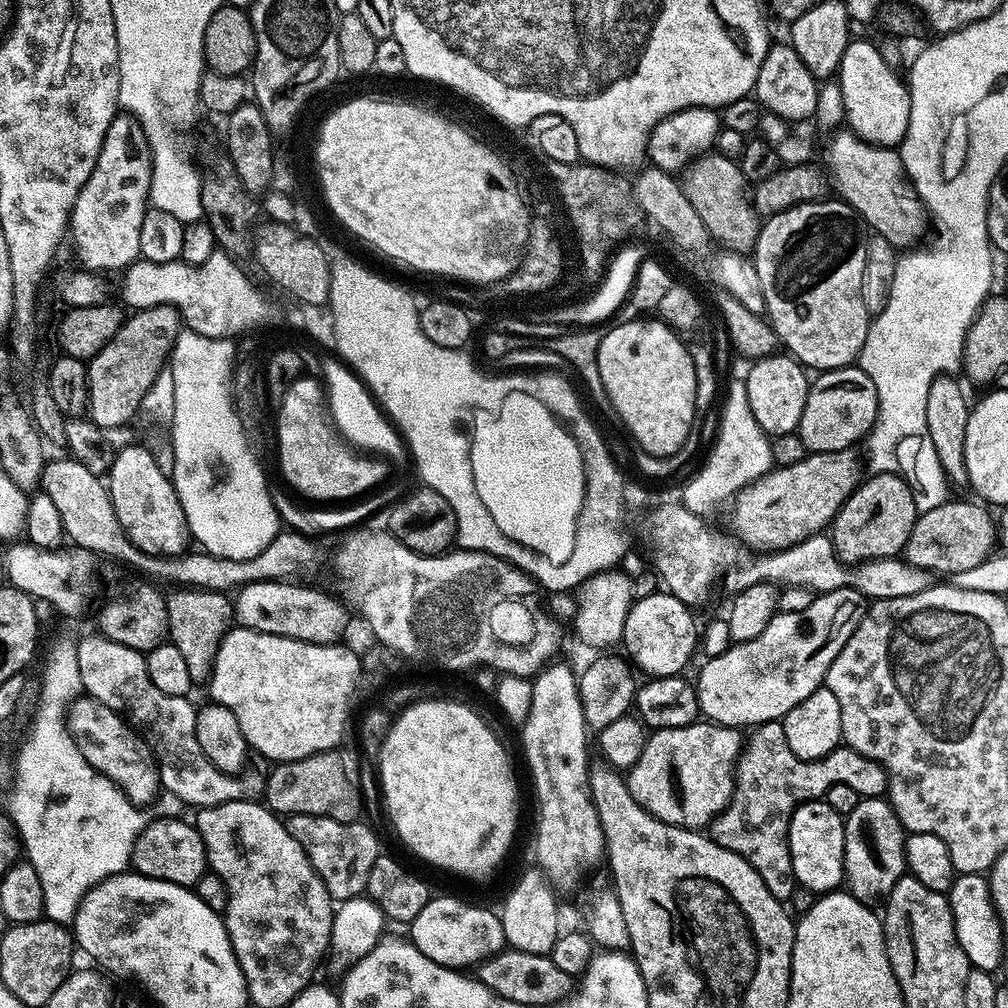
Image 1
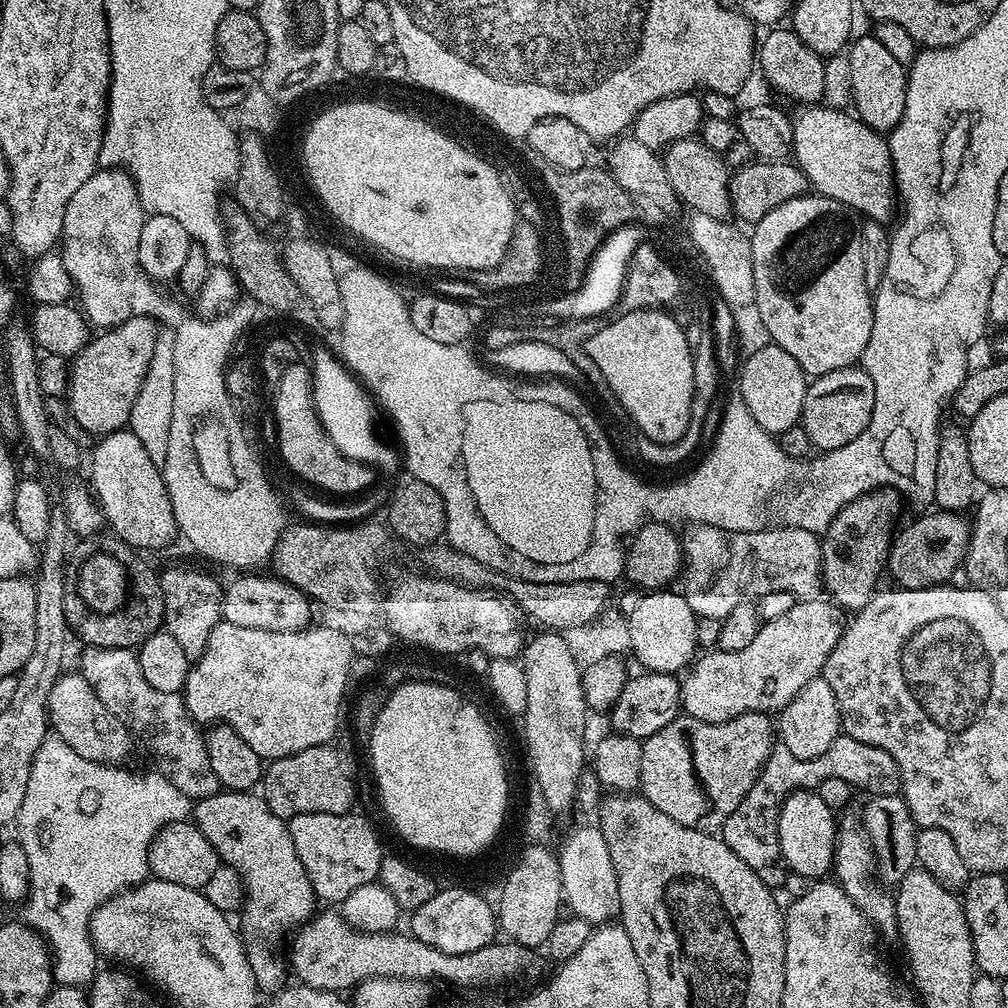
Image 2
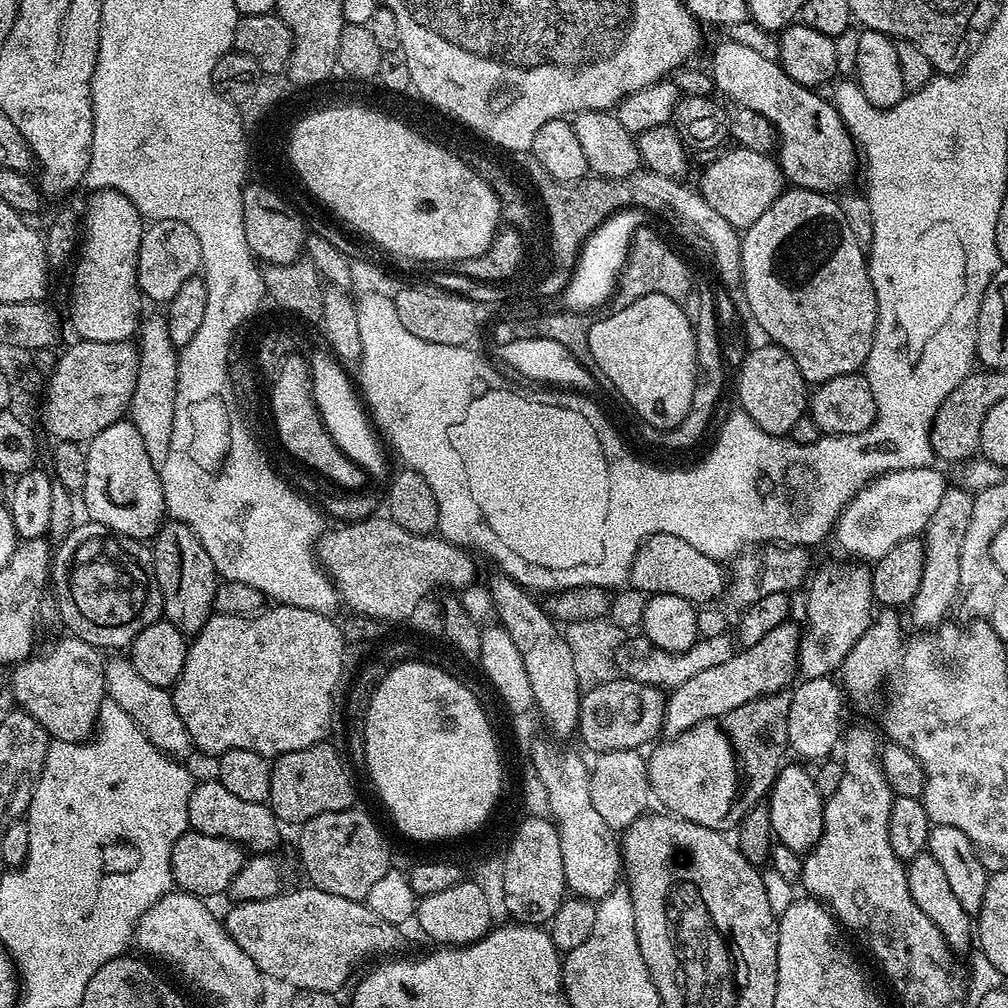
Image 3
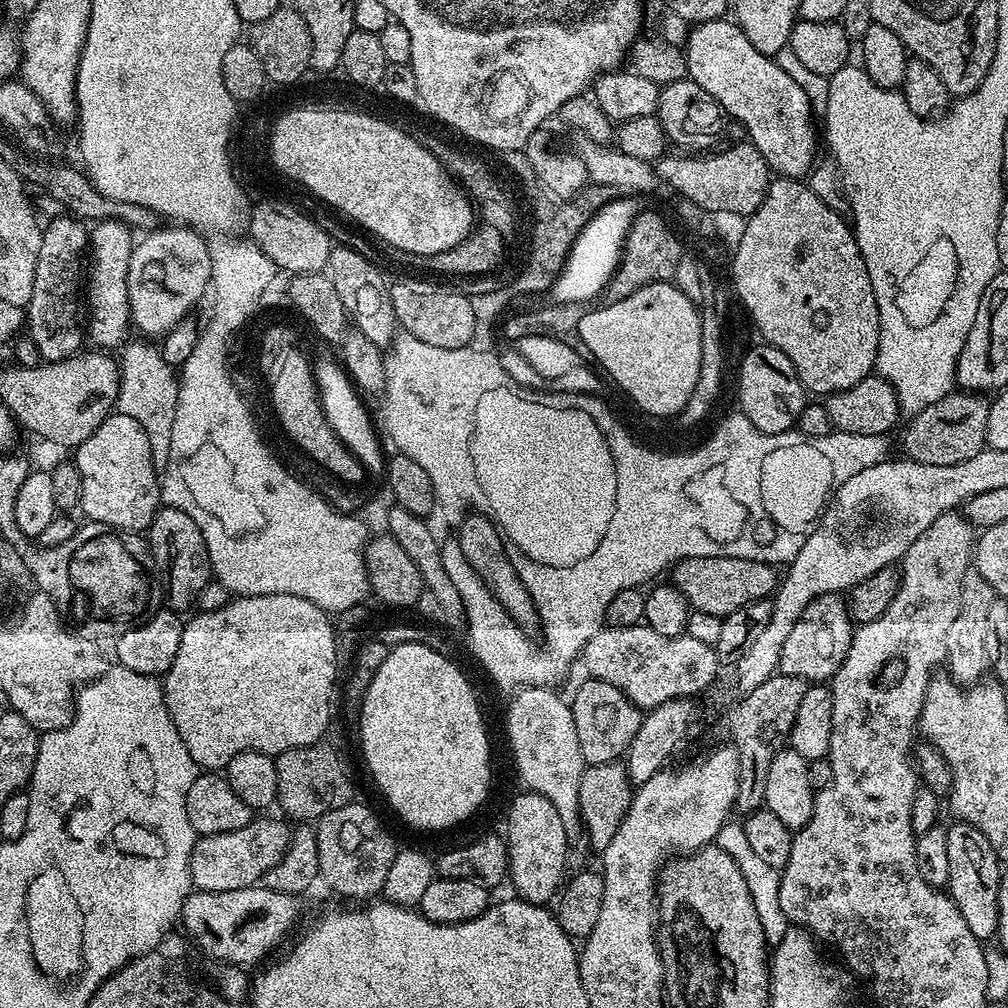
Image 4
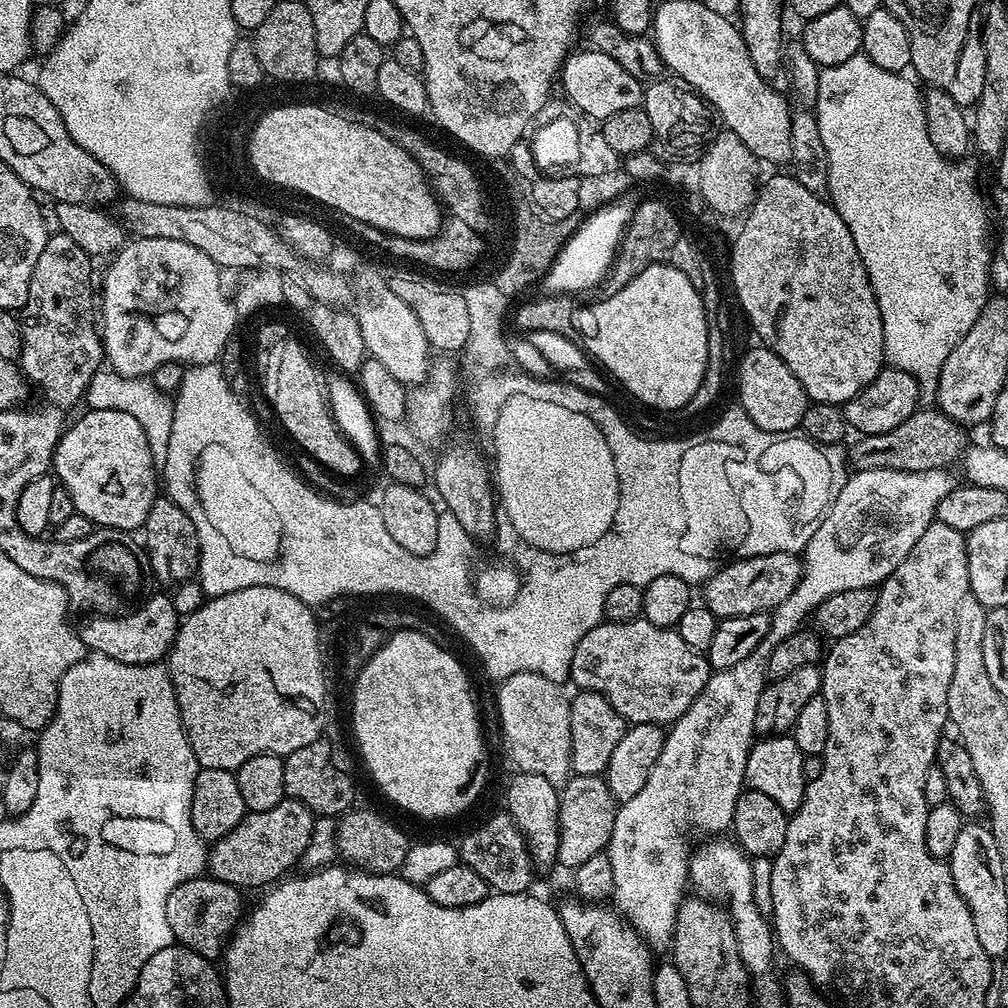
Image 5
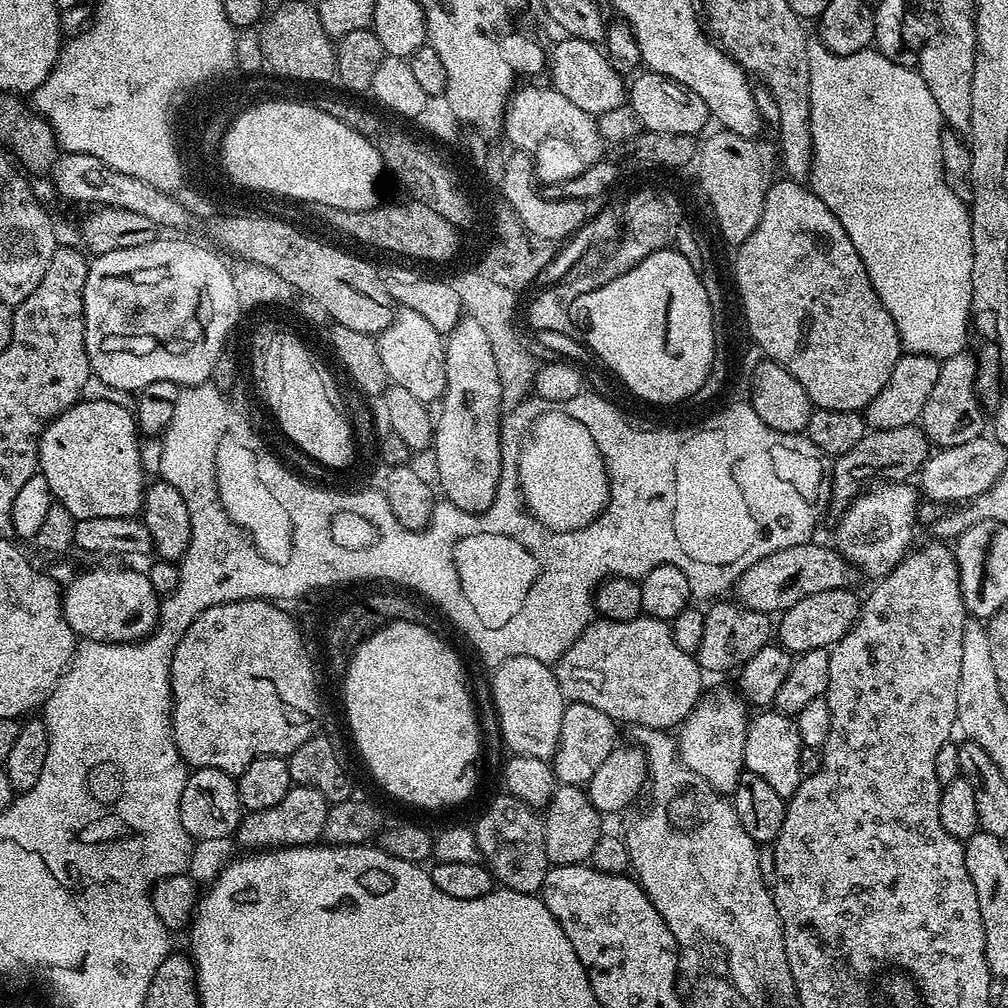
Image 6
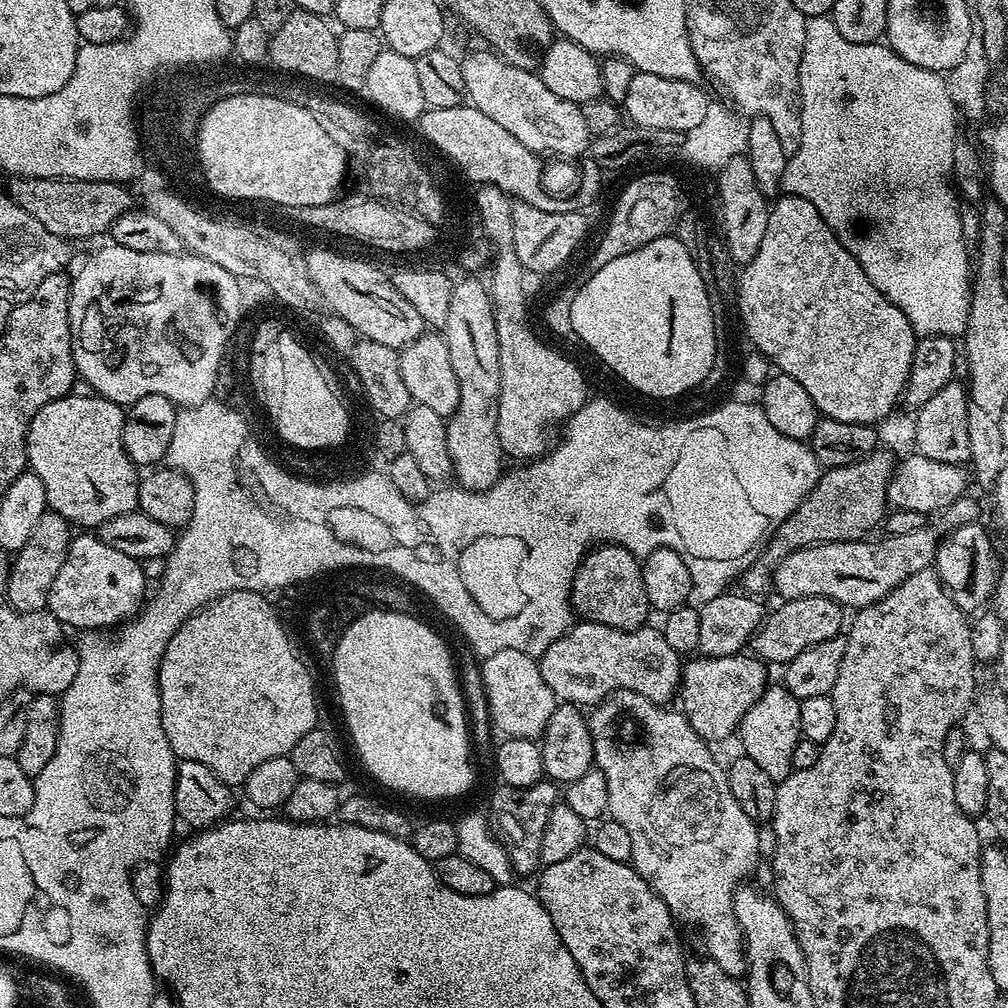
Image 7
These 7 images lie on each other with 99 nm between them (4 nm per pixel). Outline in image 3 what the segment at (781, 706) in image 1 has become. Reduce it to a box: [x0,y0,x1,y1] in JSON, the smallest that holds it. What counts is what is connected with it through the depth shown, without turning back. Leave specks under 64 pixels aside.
[663,622,801,737]

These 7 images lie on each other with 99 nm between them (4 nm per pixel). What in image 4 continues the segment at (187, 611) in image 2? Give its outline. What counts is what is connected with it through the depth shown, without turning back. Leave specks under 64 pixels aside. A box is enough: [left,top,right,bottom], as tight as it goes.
[146,507,213,609]

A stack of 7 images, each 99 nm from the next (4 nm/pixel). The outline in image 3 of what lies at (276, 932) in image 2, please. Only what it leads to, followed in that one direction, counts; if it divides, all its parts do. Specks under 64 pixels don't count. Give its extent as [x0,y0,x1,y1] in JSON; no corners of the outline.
[187,778,281,854]

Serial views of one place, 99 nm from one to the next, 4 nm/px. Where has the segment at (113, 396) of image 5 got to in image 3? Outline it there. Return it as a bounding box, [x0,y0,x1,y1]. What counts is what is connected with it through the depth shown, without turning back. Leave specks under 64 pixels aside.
[128,313,179,471]

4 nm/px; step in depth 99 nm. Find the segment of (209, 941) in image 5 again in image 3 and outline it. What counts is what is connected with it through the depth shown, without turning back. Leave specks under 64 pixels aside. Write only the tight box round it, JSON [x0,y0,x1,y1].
[222,886,401,994]

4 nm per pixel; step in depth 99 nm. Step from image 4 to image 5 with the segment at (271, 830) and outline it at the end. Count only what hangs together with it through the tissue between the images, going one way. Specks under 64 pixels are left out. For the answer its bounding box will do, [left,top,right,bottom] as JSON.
[207,798,316,890]

